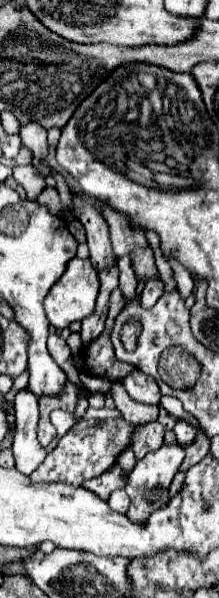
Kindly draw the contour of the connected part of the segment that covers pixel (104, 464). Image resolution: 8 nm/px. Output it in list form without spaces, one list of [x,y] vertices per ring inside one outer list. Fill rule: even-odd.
[[[80,419],[64,437],[60,437],[58,445],[48,453],[44,463],[30,475],[30,479],[34,483],[60,481],[60,483],[70,483],[80,487],[86,479],[106,473],[116,463],[118,455],[126,447],[130,447],[132,433],[134,433],[134,425],[126,421],[104,421],[102,425],[94,419]]]

